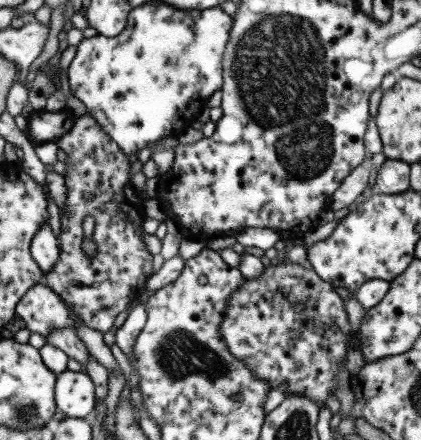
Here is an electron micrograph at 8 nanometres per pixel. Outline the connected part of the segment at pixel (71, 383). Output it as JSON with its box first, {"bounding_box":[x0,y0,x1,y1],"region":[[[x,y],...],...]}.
{"bounding_box":[55,370,95,418],"region":[[[66,370],[56,375],[55,407],[66,417],[91,418],[95,410],[95,385],[84,371]]]}

